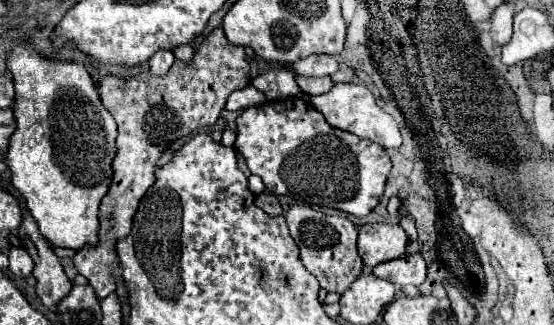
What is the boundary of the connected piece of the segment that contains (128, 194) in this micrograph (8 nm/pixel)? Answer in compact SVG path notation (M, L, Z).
M221 27L213 29L195 49L195 61L175 61L167 75L157 77L151 71L141 71L135 77L103 75L97 83L103 105L117 121L117 153L113 159L113 179L107 195L99 205L99 241L93 247L81 247L75 255L77 271L95 289L97 299L105 299L115 291L111 265L117 263L115 243L131 231L133 215L145 191L155 183L155 167L163 151L183 133L193 133L199 127L215 125L227 97L249 83L249 63L243 47L227 41Z

